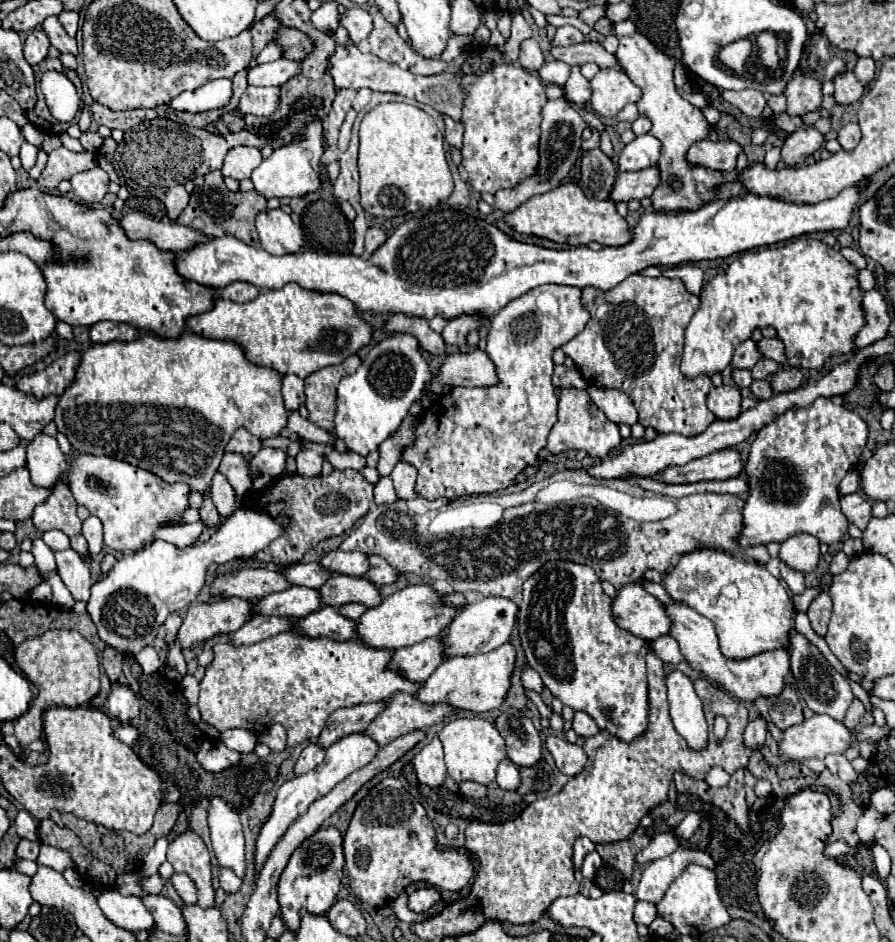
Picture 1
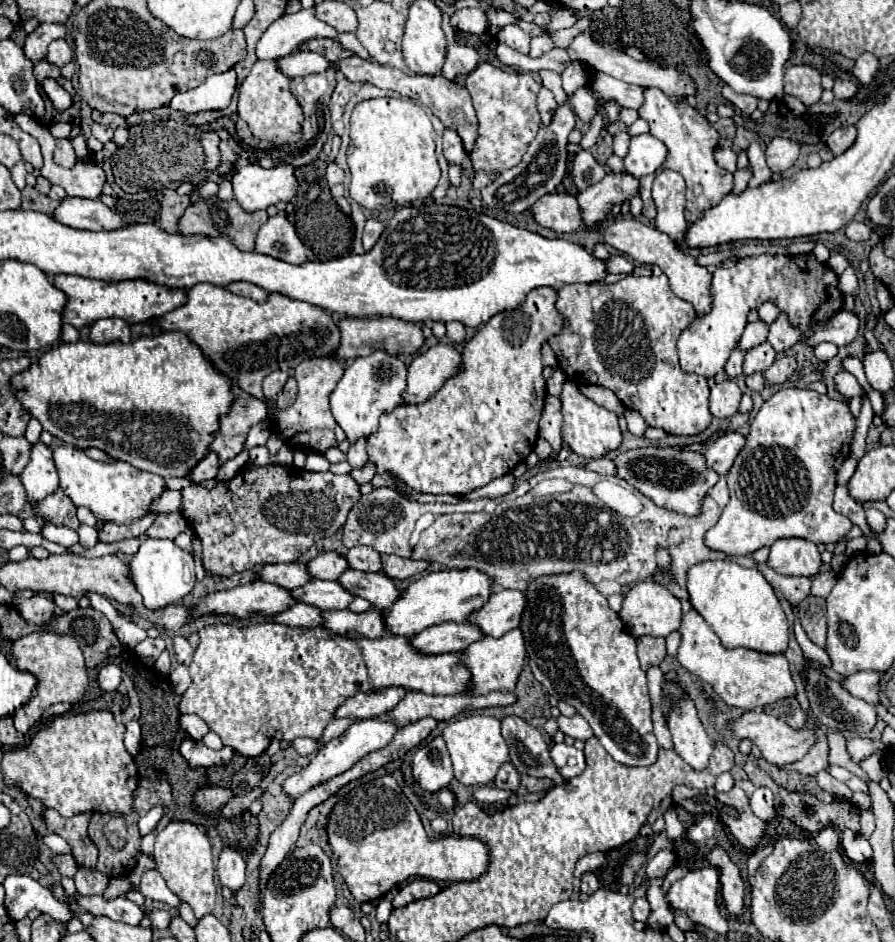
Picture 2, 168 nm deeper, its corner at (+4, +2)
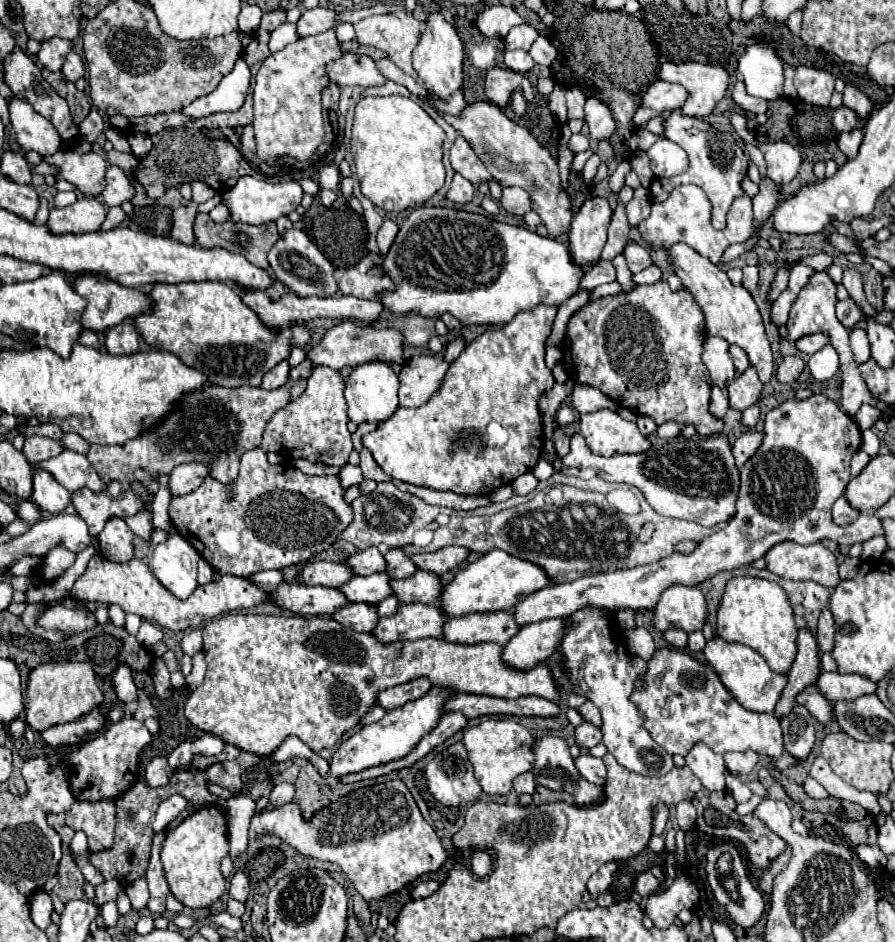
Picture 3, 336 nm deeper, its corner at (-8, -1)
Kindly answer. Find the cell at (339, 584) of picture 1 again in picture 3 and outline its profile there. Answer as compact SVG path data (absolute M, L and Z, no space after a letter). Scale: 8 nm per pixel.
M416 571L408 579L390 579L394 595L400 603L434 605L440 595L440 579L428 571Z

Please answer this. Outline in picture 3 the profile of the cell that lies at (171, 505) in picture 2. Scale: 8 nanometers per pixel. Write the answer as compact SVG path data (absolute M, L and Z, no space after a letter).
M140 509L136 515L132 517L124 517L126 525L140 537L140 539L148 539L152 529L154 529L154 523L152 523L152 511L148 509Z

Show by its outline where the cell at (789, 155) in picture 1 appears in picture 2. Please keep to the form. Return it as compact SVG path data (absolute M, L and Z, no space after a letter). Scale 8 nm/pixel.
M774 138L766 148L768 168L772 172L782 174L784 170L788 170L796 162L798 152L800 152L800 146L796 142L786 140L786 138Z

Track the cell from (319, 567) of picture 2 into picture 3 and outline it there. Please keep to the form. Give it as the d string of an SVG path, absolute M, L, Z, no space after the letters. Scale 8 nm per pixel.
M376 547L358 551L358 553L350 555L344 563L348 563L348 567L352 567L354 575L372 575L376 571L384 571L384 567L386 567L386 561Z

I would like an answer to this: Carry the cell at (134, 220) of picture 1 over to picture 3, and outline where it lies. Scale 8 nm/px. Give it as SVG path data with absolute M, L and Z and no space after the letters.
M82 197L76 203L52 209L46 221L52 233L90 233L106 221L106 207L94 197Z

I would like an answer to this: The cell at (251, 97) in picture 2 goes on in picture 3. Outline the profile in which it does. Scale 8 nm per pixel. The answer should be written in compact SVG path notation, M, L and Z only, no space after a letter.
M324 31L290 43L262 63L254 85L254 131L260 159L272 165L284 155L298 161L312 157L324 139L320 91L330 83L324 65L338 57L342 51L334 31Z

